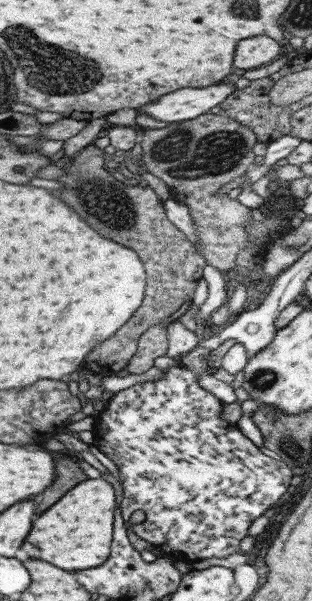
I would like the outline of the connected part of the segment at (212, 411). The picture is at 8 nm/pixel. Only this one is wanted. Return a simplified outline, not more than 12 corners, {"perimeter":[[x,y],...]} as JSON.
{"perimeter":[[186,366],[112,394],[93,446],[171,561],[238,550],[292,470]]}

